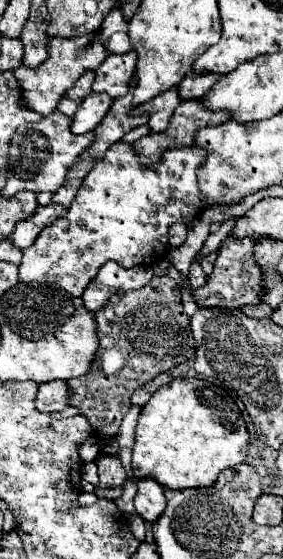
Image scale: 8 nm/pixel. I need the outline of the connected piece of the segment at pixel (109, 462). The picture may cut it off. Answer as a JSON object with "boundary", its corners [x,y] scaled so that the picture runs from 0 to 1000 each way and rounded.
{"boundary":[[[410,816],[346,819],[339,834],[346,834],[346,852],[353,852],[353,873],[417,873],[452,855]]]}

